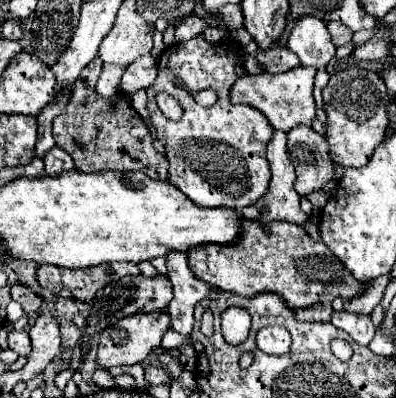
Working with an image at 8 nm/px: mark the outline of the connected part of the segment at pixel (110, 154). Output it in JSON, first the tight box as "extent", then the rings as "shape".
{"extent":[54,58,168,180],"shape":[[[94,58],[92,64],[80,72],[76,84],[72,86],[72,98],[62,116],[54,118],[54,140],[56,146],[66,150],[76,162],[76,170],[88,174],[100,172],[144,172],[154,180],[168,178],[168,160],[152,146],[150,132],[140,118],[140,114],[132,108],[130,98],[118,92],[112,98],[100,98],[94,90],[96,80],[100,76],[102,60]]]}

